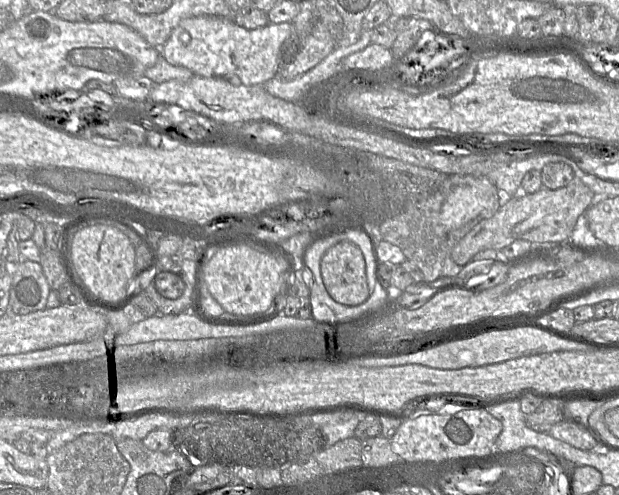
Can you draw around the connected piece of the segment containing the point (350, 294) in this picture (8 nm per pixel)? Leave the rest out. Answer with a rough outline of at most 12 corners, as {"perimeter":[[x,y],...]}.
{"perimeter":[[350,242],[327,250],[320,273],[339,304],[369,297],[363,253]]}

